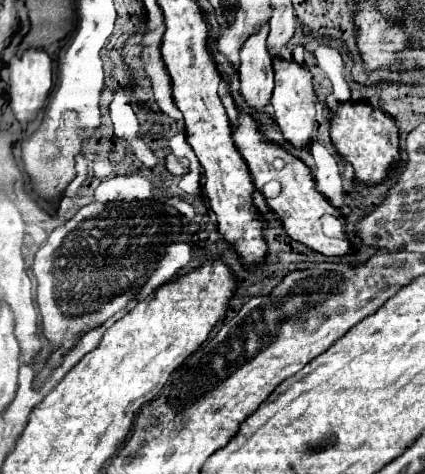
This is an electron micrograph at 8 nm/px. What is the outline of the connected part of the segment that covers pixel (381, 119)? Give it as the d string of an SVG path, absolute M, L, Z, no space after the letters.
M365 102L339 104L337 114L331 114L331 140L337 152L353 166L355 180L363 186L375 186L387 180L389 170L399 164L399 132L393 118Z

